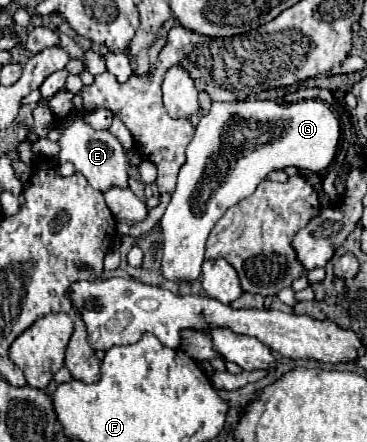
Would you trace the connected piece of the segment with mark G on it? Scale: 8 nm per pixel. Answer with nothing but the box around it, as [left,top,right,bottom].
[161,99,339,281]

